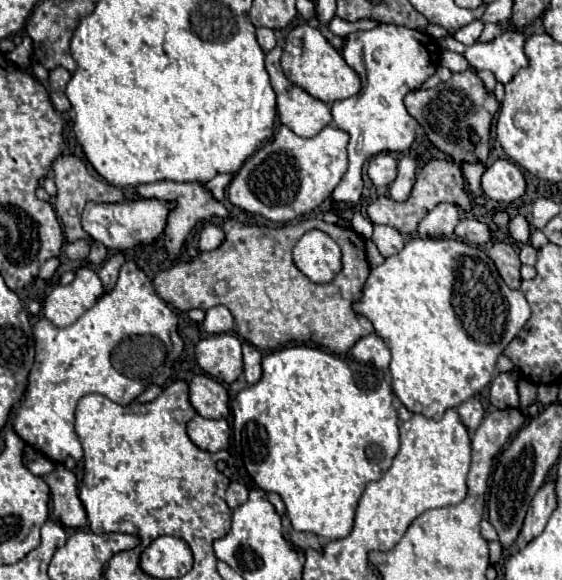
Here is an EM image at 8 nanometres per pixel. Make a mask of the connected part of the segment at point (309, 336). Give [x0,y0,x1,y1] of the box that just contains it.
[154,219,374,355]

